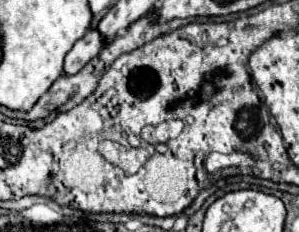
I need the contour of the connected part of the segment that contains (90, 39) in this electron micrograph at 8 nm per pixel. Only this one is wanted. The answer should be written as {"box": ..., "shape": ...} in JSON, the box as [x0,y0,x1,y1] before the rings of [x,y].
{"box":[64,29,102,75],"shape":[[[90,29],[66,55],[64,59],[64,75],[78,73],[92,57],[96,57],[102,49],[102,39],[96,29]]]}

